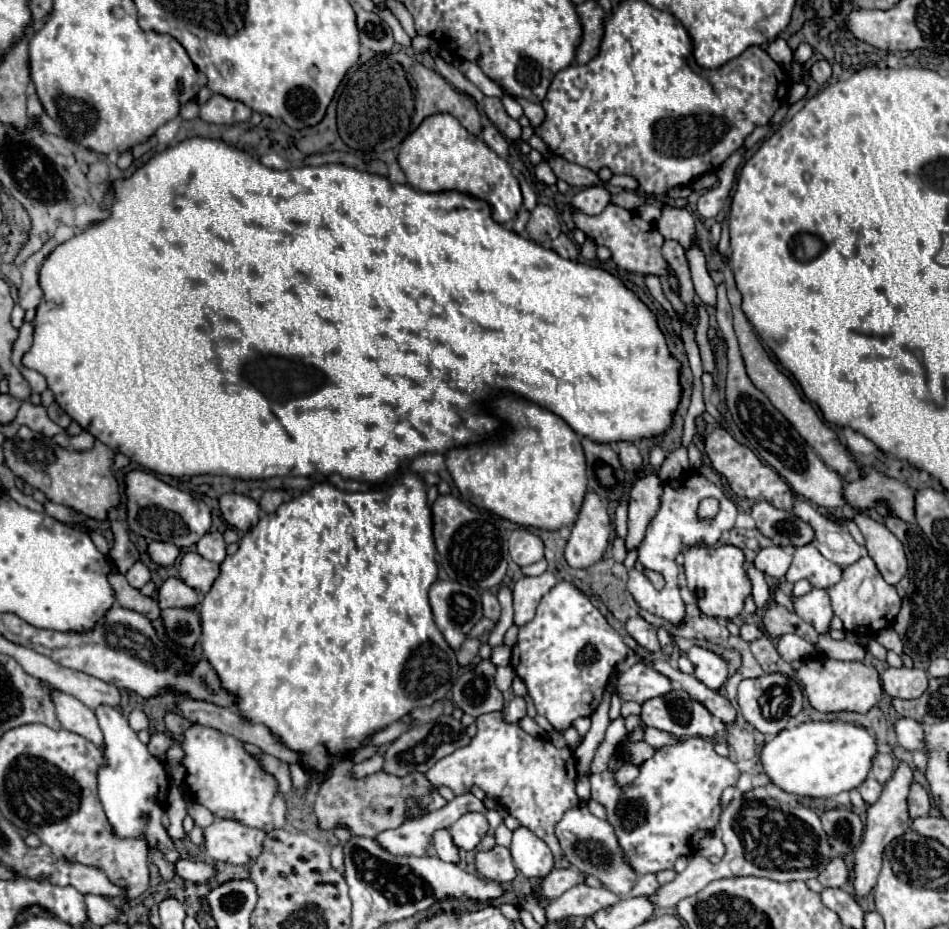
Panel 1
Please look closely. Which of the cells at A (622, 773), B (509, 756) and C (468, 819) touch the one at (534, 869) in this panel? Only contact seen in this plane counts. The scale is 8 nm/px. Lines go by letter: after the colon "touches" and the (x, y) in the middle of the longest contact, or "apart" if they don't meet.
A: apart
B: touches (542, 840)
C: apart

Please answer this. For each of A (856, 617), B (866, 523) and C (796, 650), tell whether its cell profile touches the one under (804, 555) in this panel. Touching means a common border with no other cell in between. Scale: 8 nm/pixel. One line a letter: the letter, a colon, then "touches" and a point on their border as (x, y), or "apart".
A: touches (837, 582)
B: apart
C: apart

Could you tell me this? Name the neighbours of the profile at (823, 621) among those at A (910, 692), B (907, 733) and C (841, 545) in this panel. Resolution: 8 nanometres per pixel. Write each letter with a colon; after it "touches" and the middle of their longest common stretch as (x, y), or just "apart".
A: apart
B: apart
C: apart

